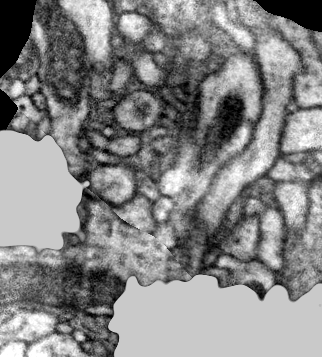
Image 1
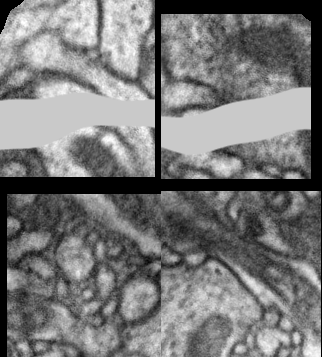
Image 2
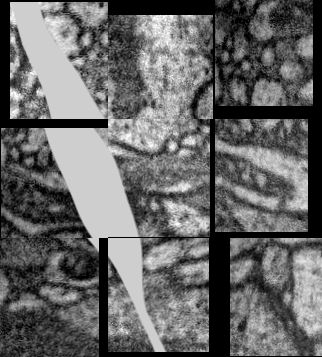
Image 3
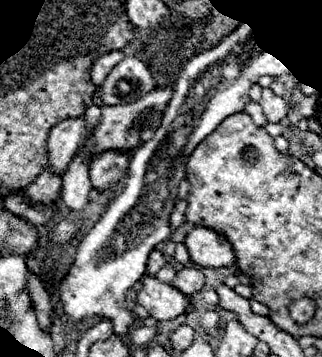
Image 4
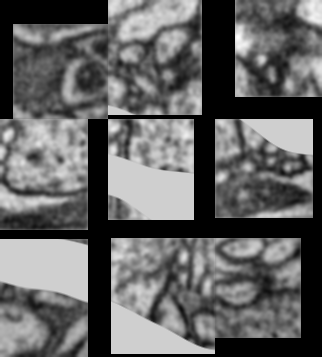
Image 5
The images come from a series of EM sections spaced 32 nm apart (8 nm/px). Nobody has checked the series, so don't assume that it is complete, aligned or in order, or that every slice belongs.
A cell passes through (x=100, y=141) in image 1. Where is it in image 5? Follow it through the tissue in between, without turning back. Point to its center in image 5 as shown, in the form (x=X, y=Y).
(x=205, y=330)

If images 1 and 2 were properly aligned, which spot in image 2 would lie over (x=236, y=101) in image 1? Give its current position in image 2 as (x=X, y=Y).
(x=75, y=143)

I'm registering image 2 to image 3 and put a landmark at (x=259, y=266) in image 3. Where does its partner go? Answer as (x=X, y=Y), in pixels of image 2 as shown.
(x=165, y=93)

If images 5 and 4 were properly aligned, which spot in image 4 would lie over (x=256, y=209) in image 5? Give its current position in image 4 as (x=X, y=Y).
(x=137, y=200)

